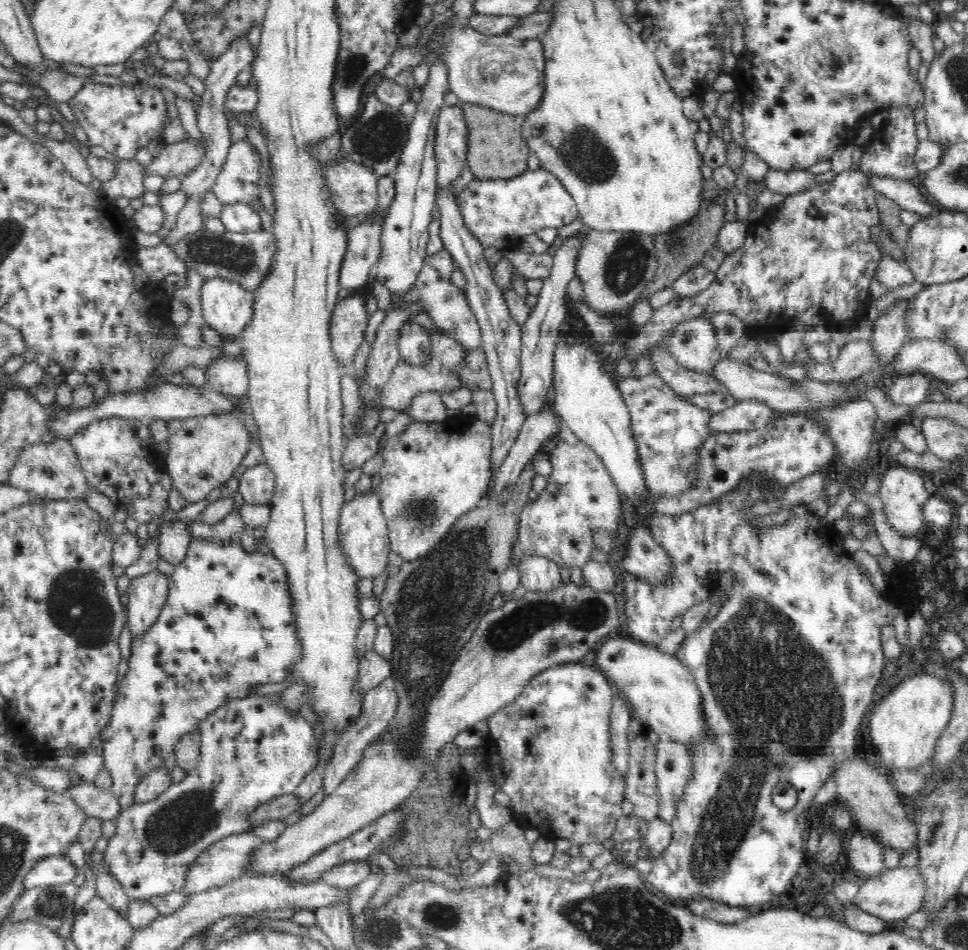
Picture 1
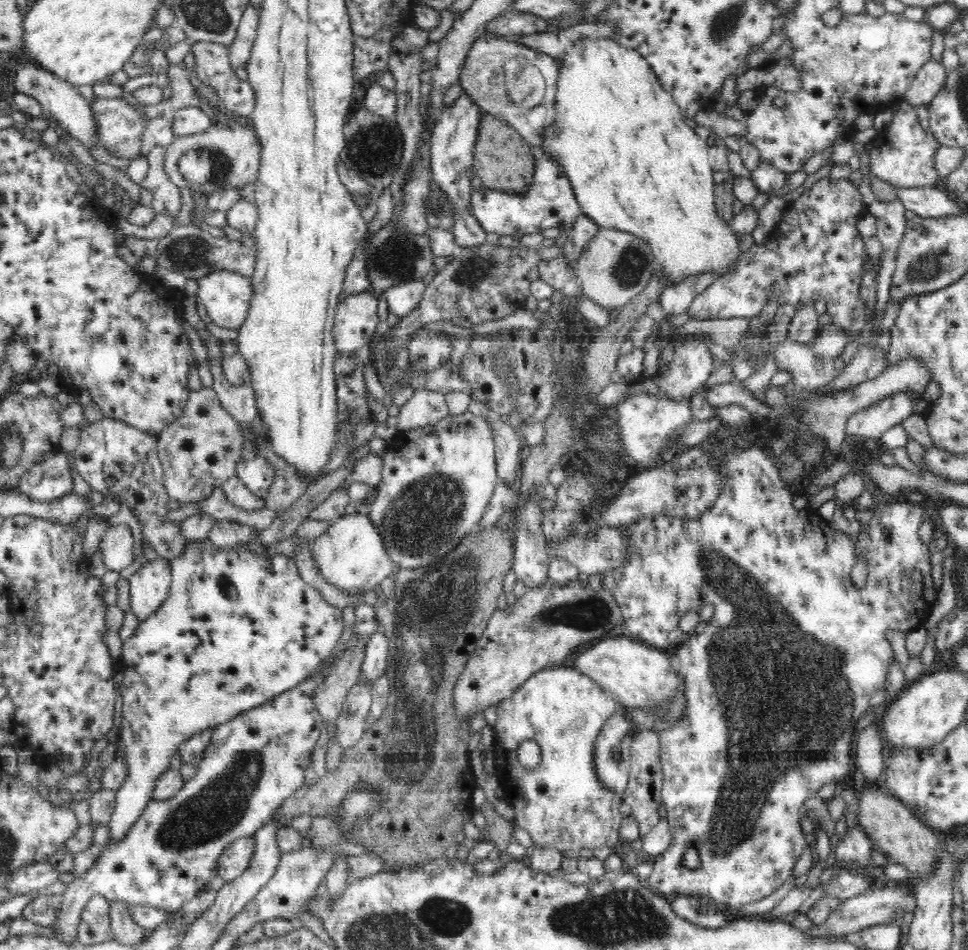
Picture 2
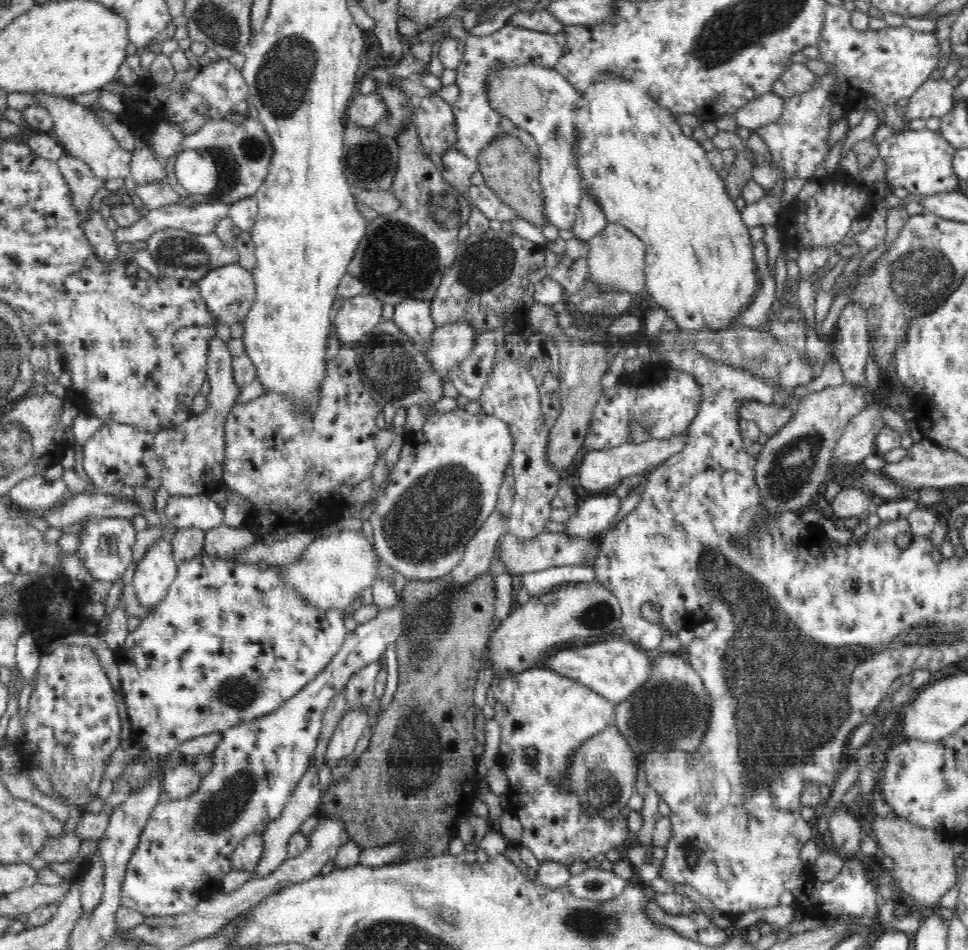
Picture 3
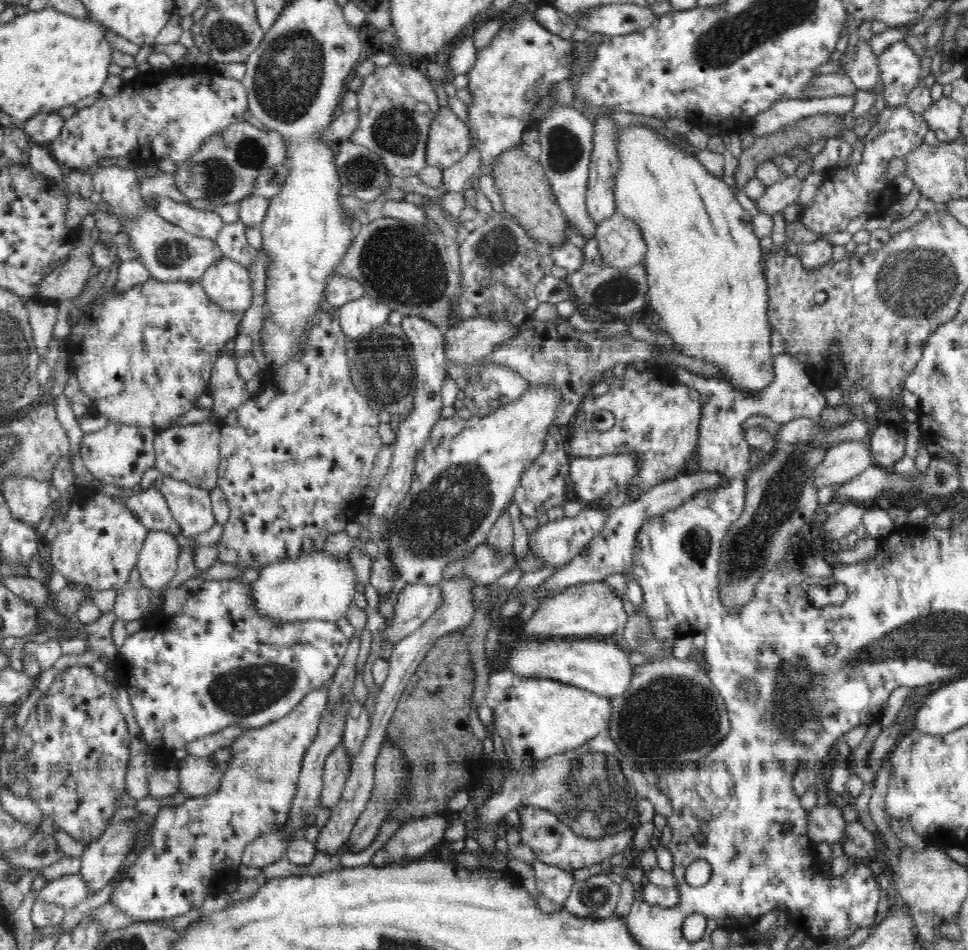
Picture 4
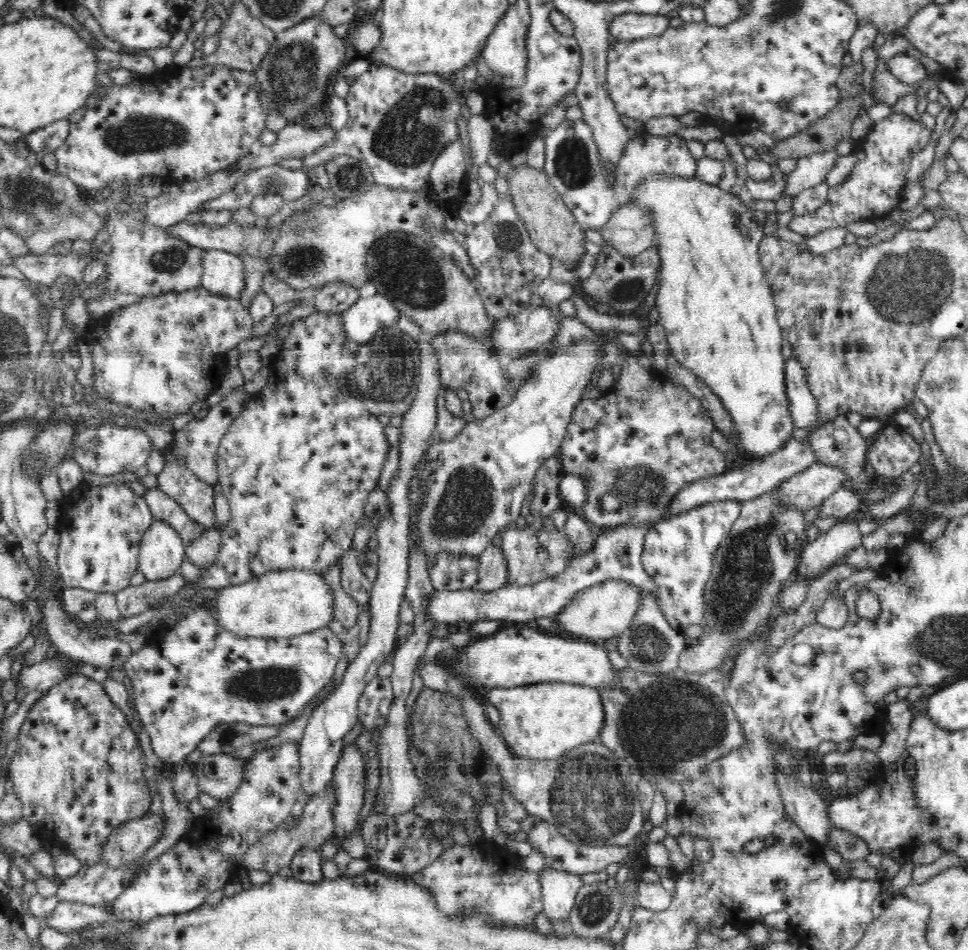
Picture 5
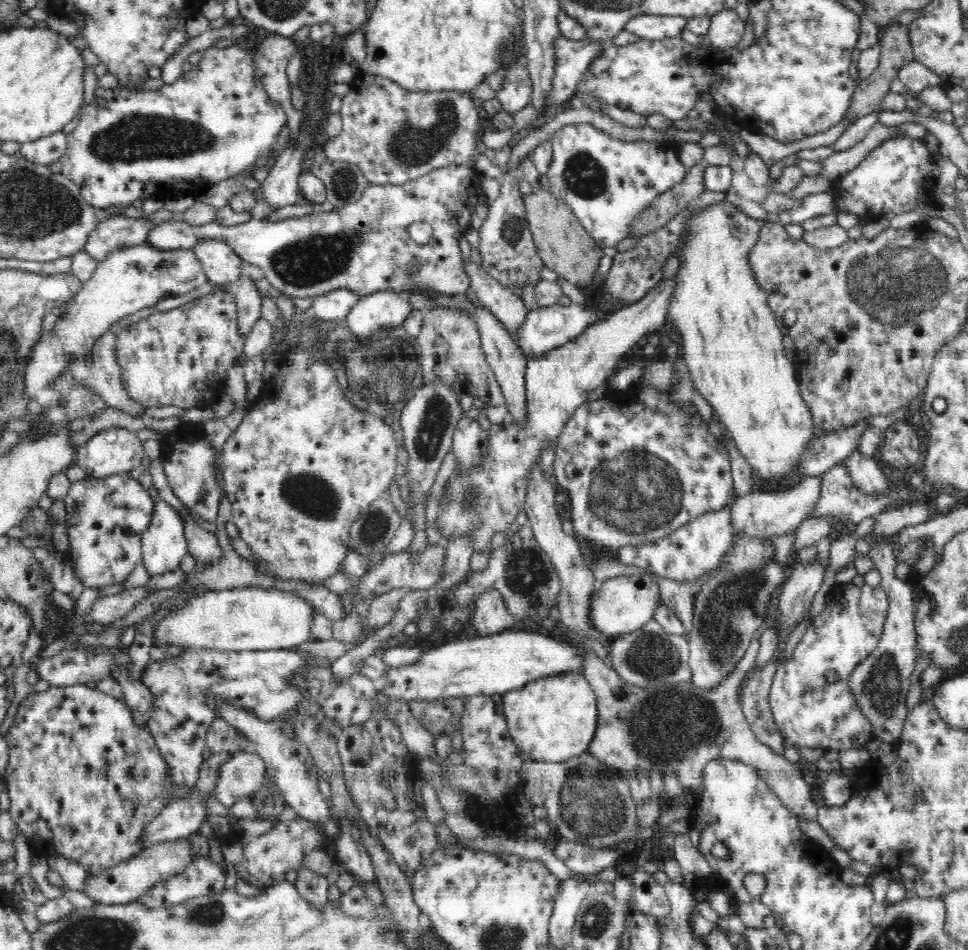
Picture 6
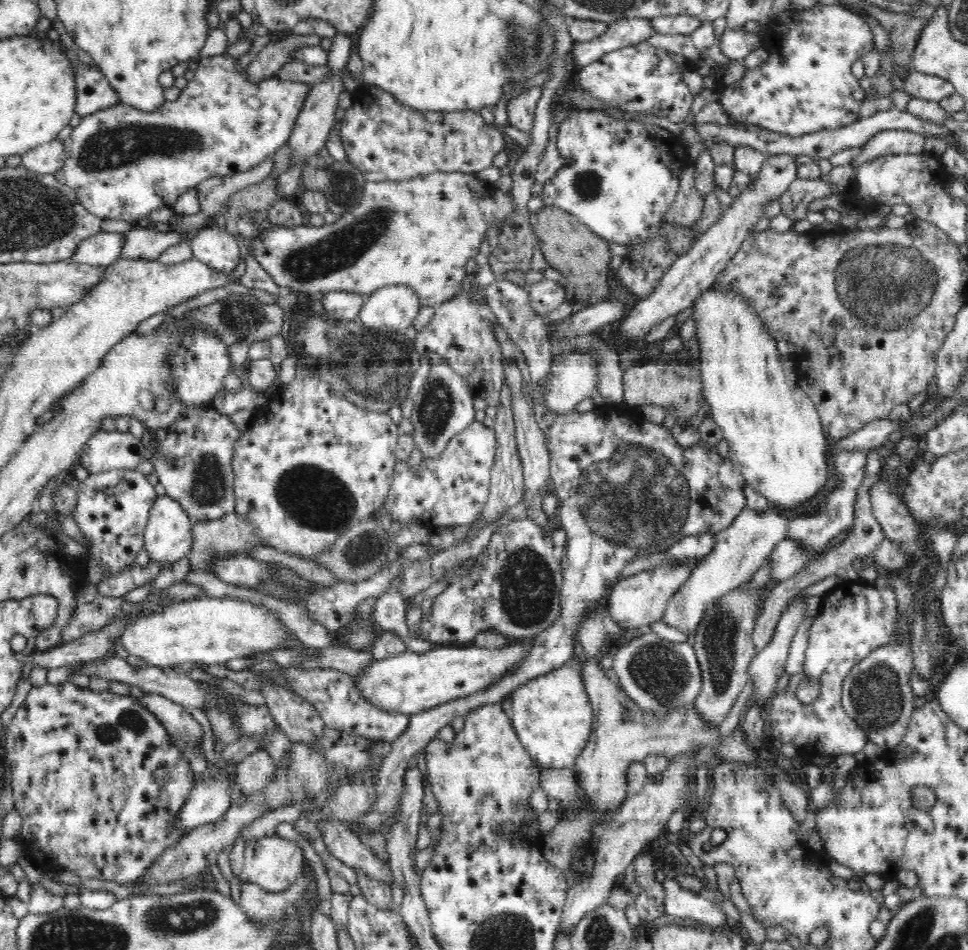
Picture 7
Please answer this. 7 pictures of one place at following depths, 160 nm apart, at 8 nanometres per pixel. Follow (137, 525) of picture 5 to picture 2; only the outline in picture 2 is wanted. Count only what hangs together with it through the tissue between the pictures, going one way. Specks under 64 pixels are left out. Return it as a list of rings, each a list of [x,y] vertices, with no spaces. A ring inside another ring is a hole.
[[[126,525],[109,528],[102,536],[100,545],[103,563],[108,571],[121,571],[134,562],[132,546],[135,544],[130,528]]]

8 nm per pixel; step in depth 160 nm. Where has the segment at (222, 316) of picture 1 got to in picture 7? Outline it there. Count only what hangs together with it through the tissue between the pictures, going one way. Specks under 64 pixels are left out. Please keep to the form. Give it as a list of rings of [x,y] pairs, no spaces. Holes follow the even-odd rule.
[[[206,226],[190,237],[193,259],[220,272],[232,272],[241,262],[240,246],[233,234],[221,227]]]

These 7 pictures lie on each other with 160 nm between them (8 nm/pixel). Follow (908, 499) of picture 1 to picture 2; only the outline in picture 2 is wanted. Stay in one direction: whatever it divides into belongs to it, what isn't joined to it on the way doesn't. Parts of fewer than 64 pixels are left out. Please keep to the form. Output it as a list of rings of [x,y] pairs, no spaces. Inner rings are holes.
[[[723,429],[721,433],[714,433],[706,441],[708,444],[709,454],[715,458],[715,462],[717,462],[717,466],[719,466],[721,474],[723,474],[723,476],[727,476],[724,482],[725,486],[723,492],[716,500],[716,503],[709,510],[704,511],[700,516],[698,516],[699,518],[696,519],[682,519],[678,518],[677,516],[654,514],[654,516],[650,516],[651,518],[639,519],[633,524],[622,526],[622,528],[625,528],[627,536],[629,536],[628,549],[630,549],[630,556],[628,556],[628,562],[626,562],[626,564],[622,564],[622,566],[618,566],[618,568],[614,568],[614,570],[608,570],[608,572],[600,573],[600,577],[602,577],[602,585],[604,585],[604,588],[608,589],[608,592],[616,600],[618,607],[621,609],[623,622],[626,623],[626,635],[649,646],[650,644],[652,644],[652,646],[658,646],[658,648],[660,648],[662,644],[666,646],[666,644],[668,644],[667,638],[669,632],[679,626],[679,620],[684,615],[690,612],[699,613],[702,607],[705,605],[712,605],[715,609],[716,614],[714,614],[711,620],[708,621],[706,628],[704,628],[702,632],[693,632],[682,644],[680,644],[676,652],[676,656],[678,656],[678,660],[680,660],[680,668],[678,671],[685,678],[685,713],[683,714],[683,717],[678,719],[678,722],[676,722],[674,725],[670,725],[659,732],[659,756],[662,765],[662,773],[664,773],[661,797],[665,809],[667,810],[667,819],[670,823],[673,841],[662,854],[659,854],[655,858],[651,875],[645,880],[645,883],[647,886],[652,888],[654,892],[660,894],[661,896],[665,896],[667,899],[671,899],[676,895],[703,893],[704,895],[714,899],[717,903],[722,903],[728,907],[738,907],[744,906],[744,904],[750,904],[751,902],[756,902],[756,900],[762,900],[762,898],[766,898],[766,896],[770,896],[774,890],[778,889],[779,886],[782,886],[782,884],[784,884],[784,882],[786,882],[786,880],[788,880],[788,878],[791,876],[794,865],[796,862],[798,862],[797,858],[800,858],[802,850],[804,850],[804,848],[807,846],[806,839],[804,839],[804,833],[802,832],[802,827],[800,827],[800,813],[804,809],[804,802],[806,802],[808,798],[812,798],[814,794],[817,794],[825,783],[831,781],[842,783],[848,778],[848,770],[850,770],[850,749],[852,744],[852,736],[854,736],[854,726],[856,726],[856,722],[862,718],[862,714],[864,714],[864,712],[870,708],[870,698],[872,698],[874,692],[876,692],[877,689],[879,690],[885,686],[885,682],[887,681],[889,664],[892,662],[892,659],[894,659],[894,654],[890,643],[886,639],[886,632],[888,632],[888,630],[900,630],[905,634],[905,636],[907,636],[909,632],[912,632],[912,630],[921,628],[922,624],[931,614],[931,610],[935,601],[937,600],[939,590],[934,587],[934,583],[932,581],[932,565],[930,565],[931,553],[928,550],[928,545],[923,544],[922,540],[919,538],[919,529],[920,526],[925,522],[926,515],[926,510],[922,504],[914,504],[914,502],[894,502],[894,504],[890,504],[890,506],[875,506],[874,515],[872,516],[872,520],[870,520],[868,526],[869,532],[861,532],[859,538],[856,541],[852,541],[848,535],[831,528],[828,522],[826,522],[819,515],[817,510],[803,503],[798,503],[793,498],[789,488],[787,488],[785,483],[782,481],[779,470],[775,468],[775,464],[772,462],[772,460],[770,460],[769,454],[766,450],[756,446],[742,450],[737,450],[737,448],[729,448],[729,446],[727,446],[723,440],[728,436],[728,432],[730,433],[731,431],[731,429]],[[854,554],[856,554],[856,559],[858,557],[862,557],[862,559],[868,563],[868,580],[864,589],[858,589],[858,587],[854,585],[854,581],[850,579],[850,572],[855,563]],[[688,850],[695,850],[698,853],[700,859],[700,866],[698,866],[698,868],[690,869],[688,866],[686,866],[686,864],[684,864],[684,854],[686,854]]]

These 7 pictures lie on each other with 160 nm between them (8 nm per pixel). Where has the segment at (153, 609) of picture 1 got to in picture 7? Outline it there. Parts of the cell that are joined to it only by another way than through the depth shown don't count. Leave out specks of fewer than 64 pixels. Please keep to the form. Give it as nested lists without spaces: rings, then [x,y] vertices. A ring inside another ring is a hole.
[[[160,496],[152,506],[144,532],[144,546],[150,560],[168,563],[178,562],[190,551],[193,526],[189,514],[170,497]]]

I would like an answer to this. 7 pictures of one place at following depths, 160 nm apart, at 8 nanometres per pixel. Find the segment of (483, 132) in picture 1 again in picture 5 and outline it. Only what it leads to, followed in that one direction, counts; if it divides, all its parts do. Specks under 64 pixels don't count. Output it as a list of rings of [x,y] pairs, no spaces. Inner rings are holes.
[[[528,165],[513,167],[513,175],[507,176],[507,184],[508,195],[538,250],[550,255],[550,258],[558,257],[570,271],[576,270],[576,266],[586,254],[584,230],[551,185],[545,171],[538,171]]]

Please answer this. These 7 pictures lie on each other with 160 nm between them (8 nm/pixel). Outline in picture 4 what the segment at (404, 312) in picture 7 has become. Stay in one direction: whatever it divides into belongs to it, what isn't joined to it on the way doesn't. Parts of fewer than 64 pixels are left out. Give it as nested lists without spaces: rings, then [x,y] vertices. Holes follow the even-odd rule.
[[[365,294],[358,300],[343,304],[338,313],[342,332],[351,340],[386,323],[391,308]]]

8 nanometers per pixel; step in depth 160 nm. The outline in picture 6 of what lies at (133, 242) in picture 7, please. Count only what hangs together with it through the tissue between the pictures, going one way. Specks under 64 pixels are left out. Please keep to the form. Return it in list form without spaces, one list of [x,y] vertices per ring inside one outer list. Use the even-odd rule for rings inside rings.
[[[450,164],[432,169],[420,179],[401,185],[371,184],[364,189],[356,202],[348,203],[342,208],[323,213],[316,209],[307,217],[291,217],[276,222],[265,221],[264,217],[261,217],[234,226],[222,226],[218,221],[192,226],[178,217],[155,225],[150,230],[146,243],[162,250],[193,250],[200,240],[225,242],[242,260],[260,267],[266,280],[276,290],[291,298],[317,297],[336,289],[350,289],[360,297],[376,290],[394,290],[404,295],[406,292],[410,294],[420,289],[442,295],[464,295],[467,293],[470,279],[464,273],[458,240],[470,228],[475,206],[478,206],[479,202],[489,206],[493,198],[493,190],[482,184],[479,175],[480,173],[470,166]],[[418,221],[428,222],[433,228],[426,244],[417,244],[406,231],[410,224]]]

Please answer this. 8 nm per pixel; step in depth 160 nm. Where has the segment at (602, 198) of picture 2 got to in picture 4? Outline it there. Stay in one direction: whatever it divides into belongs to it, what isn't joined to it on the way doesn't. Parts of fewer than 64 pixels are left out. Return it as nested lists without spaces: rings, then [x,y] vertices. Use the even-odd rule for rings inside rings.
[[[630,124],[628,128],[620,128],[617,133],[617,155],[619,165],[617,175],[615,176],[614,198],[615,210],[621,212],[628,220],[640,229],[643,239],[647,244],[645,254],[644,269],[647,274],[647,300],[650,302],[650,310],[654,316],[660,318],[660,325],[673,338],[675,348],[690,355],[694,359],[702,359],[712,362],[722,371],[722,379],[728,379],[734,389],[746,389],[750,393],[759,393],[765,386],[768,386],[774,380],[773,358],[770,346],[770,335],[772,326],[768,320],[768,283],[765,279],[764,258],[762,257],[762,247],[760,238],[755,235],[752,224],[753,211],[746,211],[738,203],[736,193],[722,178],[710,174],[702,162],[696,158],[696,154],[690,155],[676,143],[668,141],[666,136],[655,132],[652,128],[648,128],[646,124]]]

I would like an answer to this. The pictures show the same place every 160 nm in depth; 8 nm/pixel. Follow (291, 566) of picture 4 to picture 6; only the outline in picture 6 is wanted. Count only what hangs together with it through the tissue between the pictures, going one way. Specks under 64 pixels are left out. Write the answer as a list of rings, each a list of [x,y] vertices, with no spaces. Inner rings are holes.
[[[242,587],[205,592],[158,622],[153,629],[153,645],[174,644],[190,649],[236,652],[290,648],[312,639],[310,626],[316,612],[314,606],[298,592],[285,592],[276,587]]]

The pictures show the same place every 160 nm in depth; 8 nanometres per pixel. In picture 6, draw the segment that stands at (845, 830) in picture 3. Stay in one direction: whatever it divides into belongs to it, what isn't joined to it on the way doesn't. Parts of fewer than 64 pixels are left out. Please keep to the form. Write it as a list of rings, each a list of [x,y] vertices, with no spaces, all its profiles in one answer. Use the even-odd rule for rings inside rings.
[[[758,635],[750,642],[745,655],[737,662],[730,674],[711,689],[700,689],[694,686],[691,680],[654,688],[630,685],[620,677],[616,669],[608,667],[596,651],[592,652],[592,650],[581,648],[582,657],[584,657],[582,675],[586,677],[594,691],[598,709],[598,724],[588,752],[604,761],[606,765],[618,769],[618,772],[622,773],[622,777],[626,777],[630,771],[638,769],[648,772],[652,768],[657,768],[663,774],[666,772],[666,768],[670,768],[684,788],[693,789],[698,789],[701,785],[701,774],[708,763],[738,759],[759,770],[762,780],[769,785],[792,814],[802,820],[816,821],[819,807],[812,801],[811,785],[802,777],[796,763],[790,763],[784,755],[774,753],[766,744],[759,742],[745,719],[739,701],[741,686],[756,666],[759,639]]]

